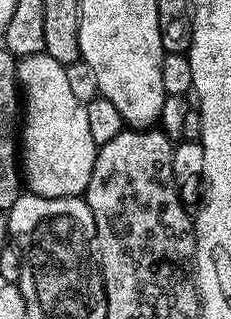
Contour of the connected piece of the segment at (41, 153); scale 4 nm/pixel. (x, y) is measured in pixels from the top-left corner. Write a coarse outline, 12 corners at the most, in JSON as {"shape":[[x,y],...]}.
{"shape":[[17,60],[19,168],[47,198],[81,196],[99,146],[65,65]]}

